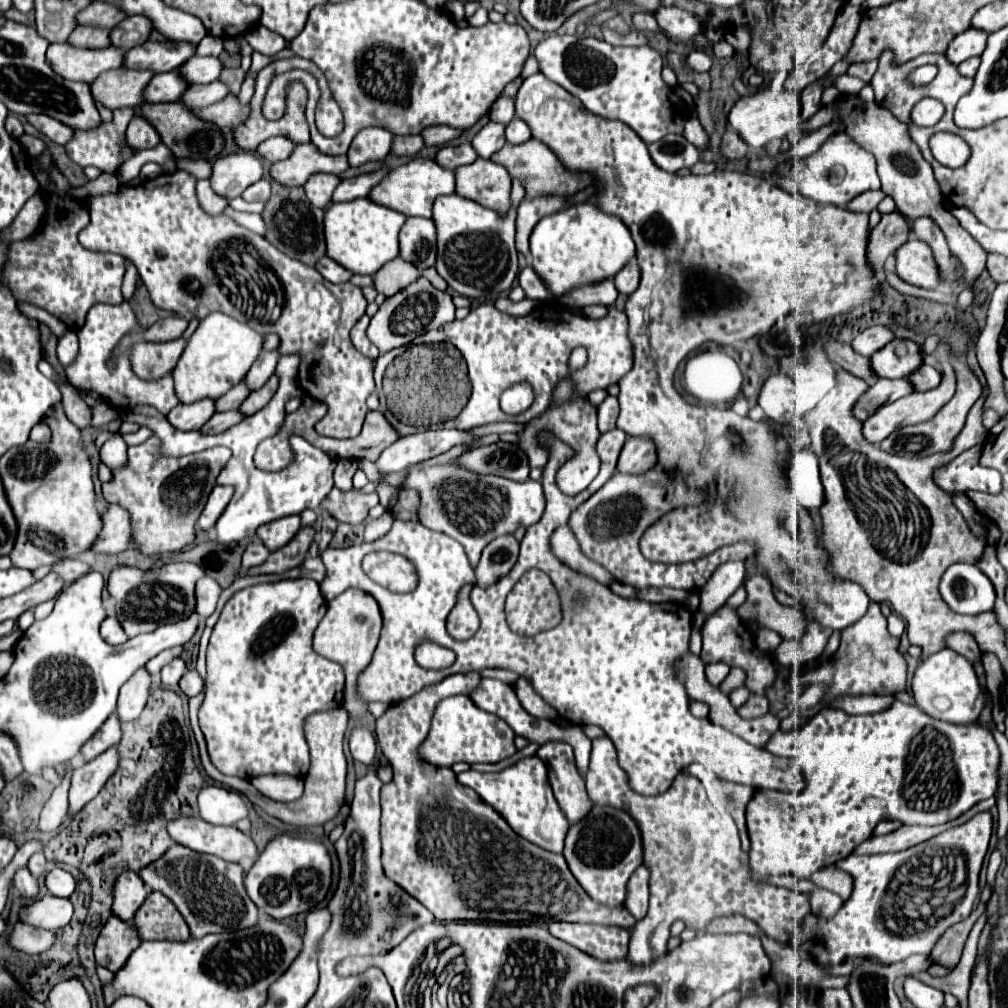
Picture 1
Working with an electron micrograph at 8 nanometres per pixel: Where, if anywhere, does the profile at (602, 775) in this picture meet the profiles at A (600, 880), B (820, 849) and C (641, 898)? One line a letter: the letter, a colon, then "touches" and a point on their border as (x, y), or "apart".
A: touches (633, 818)
B: touches (749, 872)
C: touches (648, 890)

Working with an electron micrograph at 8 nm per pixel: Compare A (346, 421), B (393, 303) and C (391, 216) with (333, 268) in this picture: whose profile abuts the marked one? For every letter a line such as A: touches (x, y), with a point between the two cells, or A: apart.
A: touches (328, 280)
B: apart
C: touches (340, 264)

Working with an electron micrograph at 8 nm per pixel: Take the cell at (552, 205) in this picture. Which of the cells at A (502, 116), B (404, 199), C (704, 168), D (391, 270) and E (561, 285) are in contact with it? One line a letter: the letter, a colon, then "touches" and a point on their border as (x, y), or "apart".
A: apart
B: apart
C: apart
D: apart
E: touches (536, 224)

